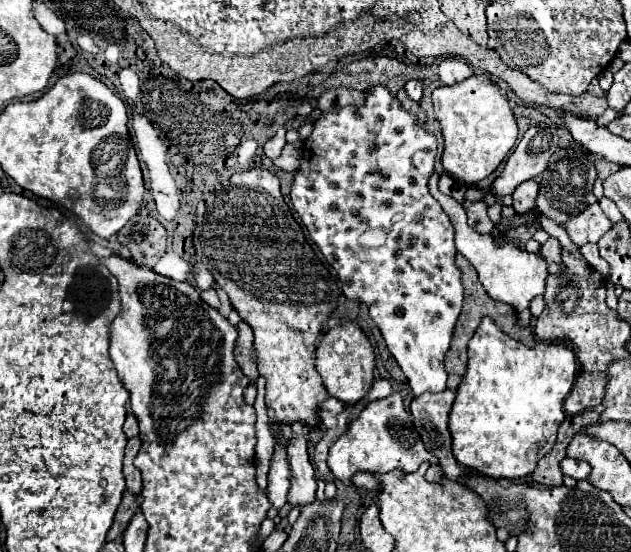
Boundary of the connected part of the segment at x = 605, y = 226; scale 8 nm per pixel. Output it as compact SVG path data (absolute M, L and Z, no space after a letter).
M593 204L589 208L585 208L585 212L581 212L579 216L571 218L565 224L565 230L569 234L569 238L577 244L583 246L587 242L599 242L599 238L611 230L611 220L603 214L599 204Z

